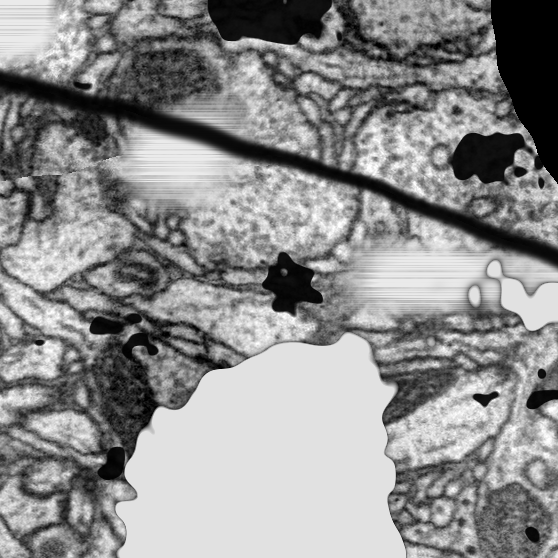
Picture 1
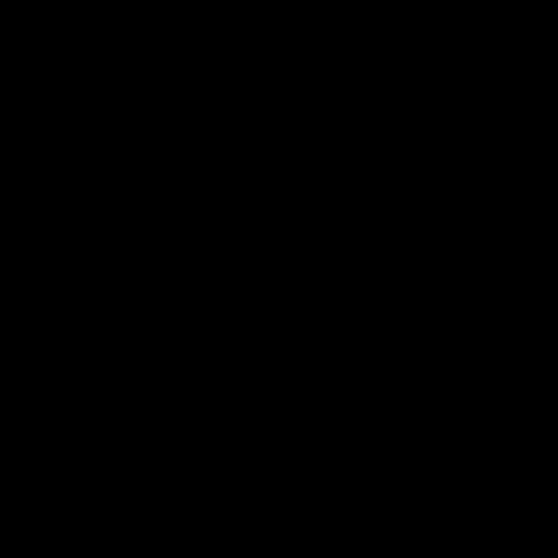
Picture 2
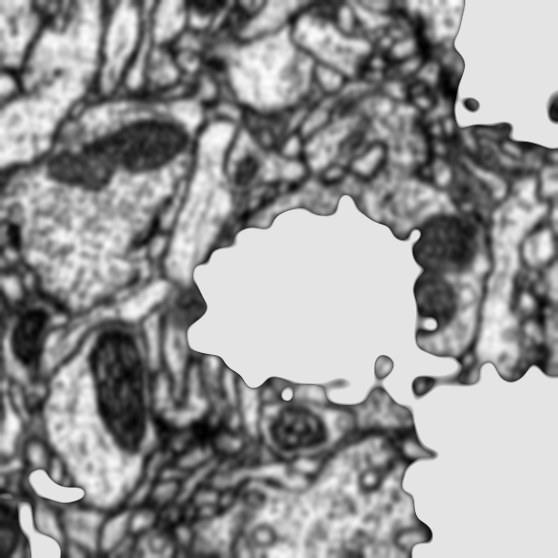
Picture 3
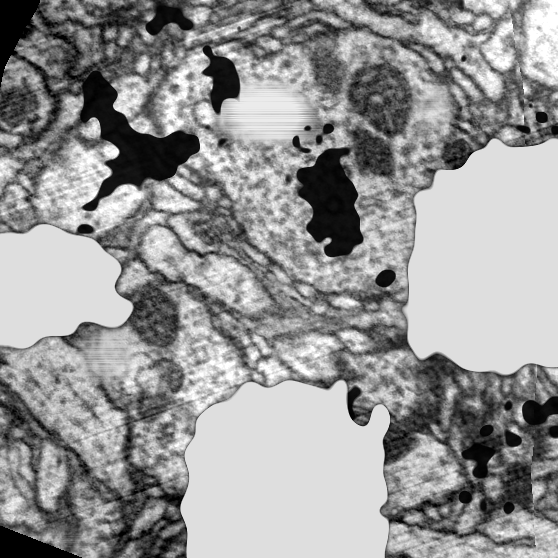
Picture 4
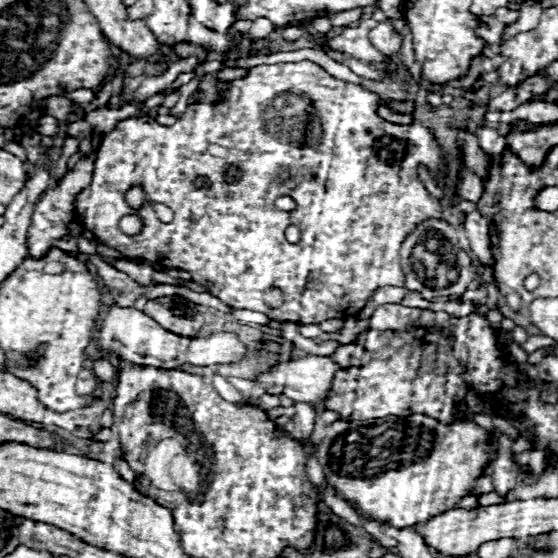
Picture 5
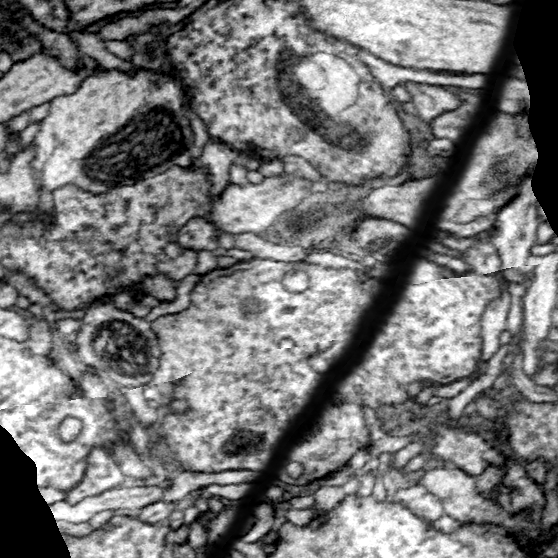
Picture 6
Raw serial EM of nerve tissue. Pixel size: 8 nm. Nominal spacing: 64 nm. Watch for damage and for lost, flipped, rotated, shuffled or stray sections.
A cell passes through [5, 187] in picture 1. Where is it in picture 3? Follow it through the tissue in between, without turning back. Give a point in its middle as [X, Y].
[345, 19]

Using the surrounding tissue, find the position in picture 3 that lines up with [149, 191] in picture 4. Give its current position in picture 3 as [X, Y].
[269, 107]

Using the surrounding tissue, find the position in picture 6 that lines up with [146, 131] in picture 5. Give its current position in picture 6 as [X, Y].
[440, 370]

